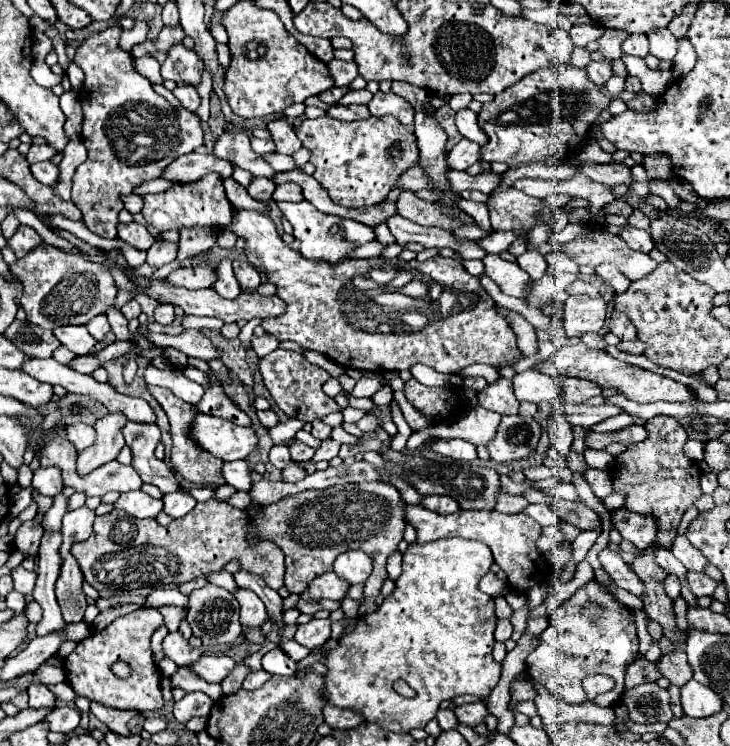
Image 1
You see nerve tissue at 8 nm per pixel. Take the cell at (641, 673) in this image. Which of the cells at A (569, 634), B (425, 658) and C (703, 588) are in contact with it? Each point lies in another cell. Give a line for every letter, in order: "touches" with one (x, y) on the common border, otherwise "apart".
A: touches (625, 672)
B: apart
C: apart

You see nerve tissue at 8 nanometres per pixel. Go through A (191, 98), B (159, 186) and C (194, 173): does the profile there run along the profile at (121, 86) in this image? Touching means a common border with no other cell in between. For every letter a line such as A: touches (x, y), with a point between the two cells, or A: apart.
A: touches (188, 109)
B: touches (146, 182)
C: touches (175, 159)

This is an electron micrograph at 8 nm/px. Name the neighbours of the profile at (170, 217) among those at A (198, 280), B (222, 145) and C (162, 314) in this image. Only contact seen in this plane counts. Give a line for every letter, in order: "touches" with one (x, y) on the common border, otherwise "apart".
A: apart
B: apart
C: apart

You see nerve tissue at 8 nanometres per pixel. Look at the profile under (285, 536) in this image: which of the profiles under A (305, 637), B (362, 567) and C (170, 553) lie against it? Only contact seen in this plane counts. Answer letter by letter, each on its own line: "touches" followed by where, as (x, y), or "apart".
A: apart
B: touches (364, 552)
C: touches (269, 541)

